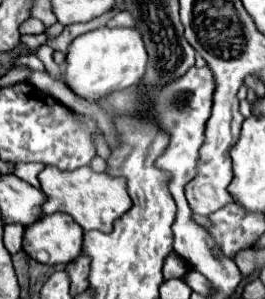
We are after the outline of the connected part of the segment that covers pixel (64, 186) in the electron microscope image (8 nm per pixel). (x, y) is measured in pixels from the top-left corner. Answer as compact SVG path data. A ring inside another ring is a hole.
M45 167L39 173L39 183L41 191L45 193L45 203L43 203L43 213L67 213L79 223L85 231L97 229L103 233L111 233L113 223L131 209L133 201L127 193L127 183L121 177L111 177L107 173L95 173L91 167L79 167L75 171L61 171L57 167Z

